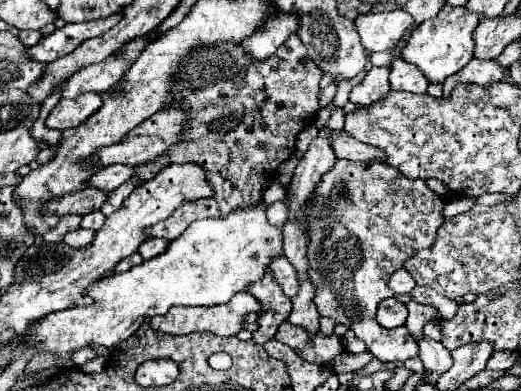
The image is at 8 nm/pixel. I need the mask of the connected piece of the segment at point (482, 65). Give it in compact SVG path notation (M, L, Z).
M470 60L466 68L462 68L460 72L456 72L454 76L446 78L446 82L442 84L442 98L450 98L450 92L458 86L458 84L478 84L478 86L488 86L492 82L502 80L504 76L504 68L500 64L496 64L496 60L490 62L478 62L478 60Z

